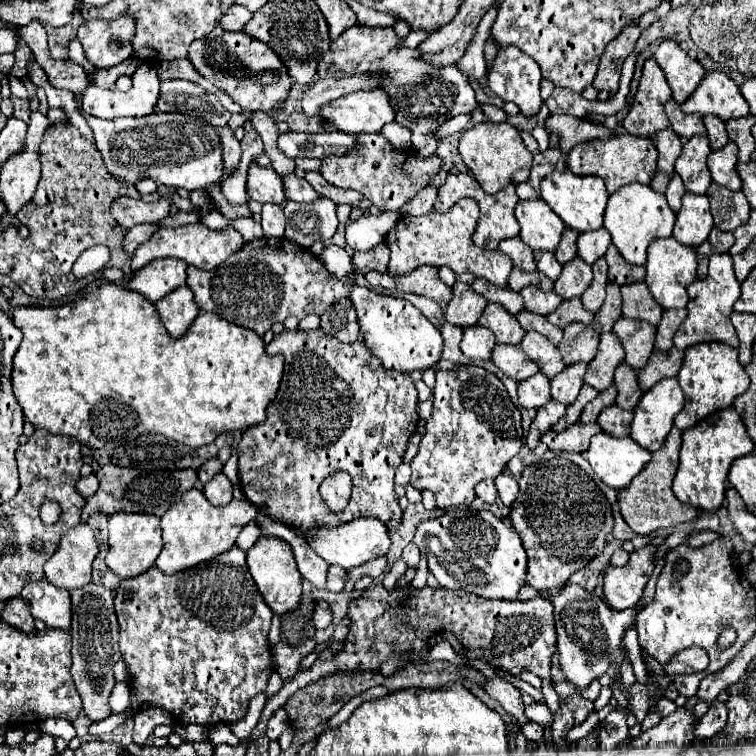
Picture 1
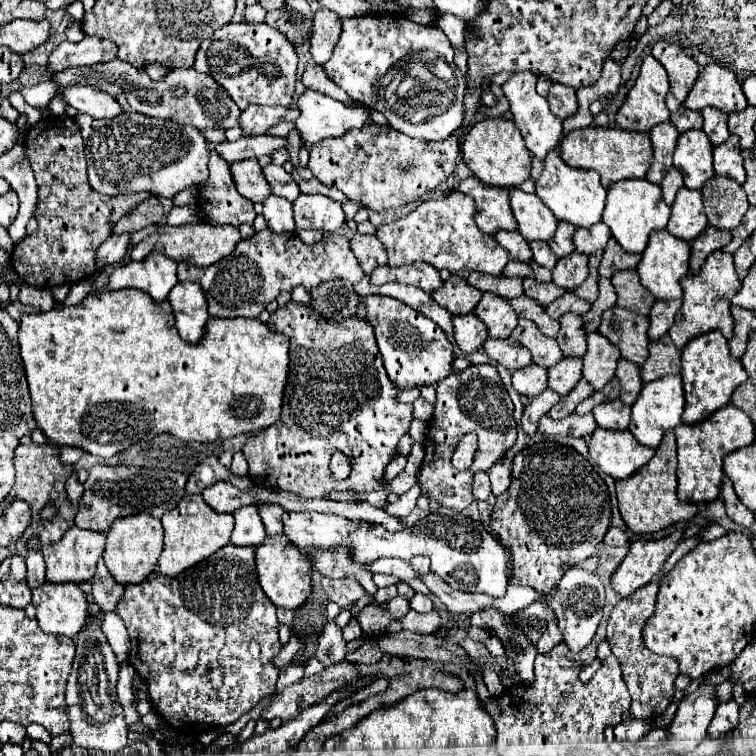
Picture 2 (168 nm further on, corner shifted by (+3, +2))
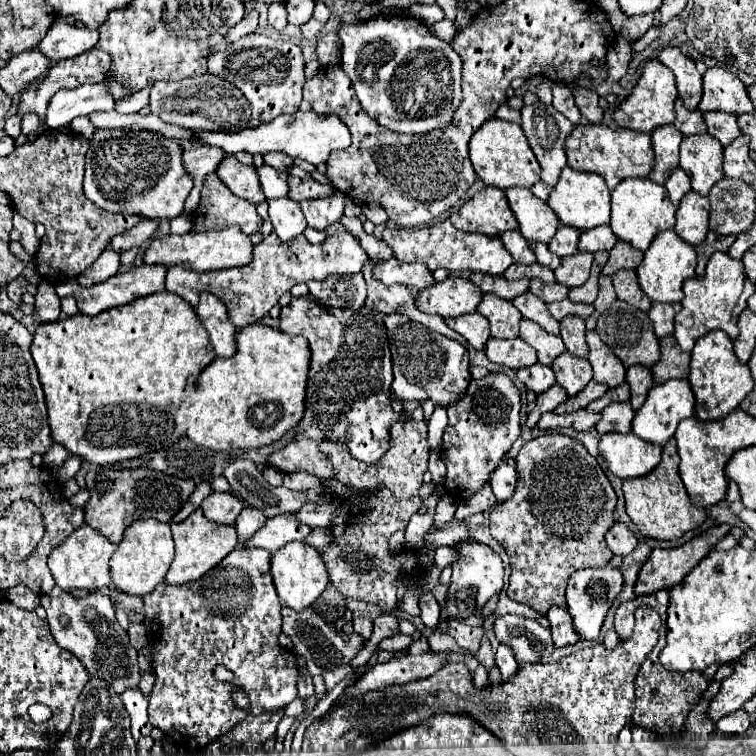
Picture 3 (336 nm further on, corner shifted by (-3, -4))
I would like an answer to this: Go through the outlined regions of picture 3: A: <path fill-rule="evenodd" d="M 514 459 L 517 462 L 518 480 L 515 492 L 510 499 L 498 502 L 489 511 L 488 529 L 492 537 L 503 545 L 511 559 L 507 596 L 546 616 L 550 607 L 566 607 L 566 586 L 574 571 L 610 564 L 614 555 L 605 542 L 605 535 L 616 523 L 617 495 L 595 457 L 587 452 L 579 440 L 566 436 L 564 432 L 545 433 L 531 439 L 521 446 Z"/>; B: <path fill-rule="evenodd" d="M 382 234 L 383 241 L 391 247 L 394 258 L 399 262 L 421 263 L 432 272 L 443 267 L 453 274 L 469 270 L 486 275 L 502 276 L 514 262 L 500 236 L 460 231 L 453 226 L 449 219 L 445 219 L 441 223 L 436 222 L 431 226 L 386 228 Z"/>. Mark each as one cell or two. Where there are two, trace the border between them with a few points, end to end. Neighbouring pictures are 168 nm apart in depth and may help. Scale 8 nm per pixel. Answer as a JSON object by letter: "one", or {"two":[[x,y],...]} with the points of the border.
{"A":"one","B":"one"}

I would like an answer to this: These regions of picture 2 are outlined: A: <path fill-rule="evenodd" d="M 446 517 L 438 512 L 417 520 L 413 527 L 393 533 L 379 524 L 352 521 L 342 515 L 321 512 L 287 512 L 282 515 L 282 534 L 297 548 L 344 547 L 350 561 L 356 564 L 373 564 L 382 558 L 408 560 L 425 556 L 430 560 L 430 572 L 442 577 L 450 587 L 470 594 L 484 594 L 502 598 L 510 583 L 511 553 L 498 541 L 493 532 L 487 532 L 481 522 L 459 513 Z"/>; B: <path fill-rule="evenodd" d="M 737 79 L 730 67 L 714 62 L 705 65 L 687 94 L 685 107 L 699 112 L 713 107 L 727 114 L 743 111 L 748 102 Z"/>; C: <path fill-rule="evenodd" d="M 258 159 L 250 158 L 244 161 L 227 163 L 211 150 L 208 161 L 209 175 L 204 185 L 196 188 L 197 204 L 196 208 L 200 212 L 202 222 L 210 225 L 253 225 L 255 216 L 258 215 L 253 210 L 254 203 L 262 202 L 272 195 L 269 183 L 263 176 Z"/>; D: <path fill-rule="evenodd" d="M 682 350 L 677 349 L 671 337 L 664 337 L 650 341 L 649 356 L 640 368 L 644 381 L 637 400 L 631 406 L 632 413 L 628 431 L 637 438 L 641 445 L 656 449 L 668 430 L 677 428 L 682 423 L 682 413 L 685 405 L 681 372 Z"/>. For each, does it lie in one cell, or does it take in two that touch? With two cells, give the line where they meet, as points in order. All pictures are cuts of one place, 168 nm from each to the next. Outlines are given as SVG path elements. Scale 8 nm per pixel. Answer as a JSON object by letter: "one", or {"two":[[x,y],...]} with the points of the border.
{"A":"one","B":"one","C":{"two":[[230,163],[229,172],[235,188],[253,203]]},"D":{"two":[[679,374],[665,374],[644,383]]}}

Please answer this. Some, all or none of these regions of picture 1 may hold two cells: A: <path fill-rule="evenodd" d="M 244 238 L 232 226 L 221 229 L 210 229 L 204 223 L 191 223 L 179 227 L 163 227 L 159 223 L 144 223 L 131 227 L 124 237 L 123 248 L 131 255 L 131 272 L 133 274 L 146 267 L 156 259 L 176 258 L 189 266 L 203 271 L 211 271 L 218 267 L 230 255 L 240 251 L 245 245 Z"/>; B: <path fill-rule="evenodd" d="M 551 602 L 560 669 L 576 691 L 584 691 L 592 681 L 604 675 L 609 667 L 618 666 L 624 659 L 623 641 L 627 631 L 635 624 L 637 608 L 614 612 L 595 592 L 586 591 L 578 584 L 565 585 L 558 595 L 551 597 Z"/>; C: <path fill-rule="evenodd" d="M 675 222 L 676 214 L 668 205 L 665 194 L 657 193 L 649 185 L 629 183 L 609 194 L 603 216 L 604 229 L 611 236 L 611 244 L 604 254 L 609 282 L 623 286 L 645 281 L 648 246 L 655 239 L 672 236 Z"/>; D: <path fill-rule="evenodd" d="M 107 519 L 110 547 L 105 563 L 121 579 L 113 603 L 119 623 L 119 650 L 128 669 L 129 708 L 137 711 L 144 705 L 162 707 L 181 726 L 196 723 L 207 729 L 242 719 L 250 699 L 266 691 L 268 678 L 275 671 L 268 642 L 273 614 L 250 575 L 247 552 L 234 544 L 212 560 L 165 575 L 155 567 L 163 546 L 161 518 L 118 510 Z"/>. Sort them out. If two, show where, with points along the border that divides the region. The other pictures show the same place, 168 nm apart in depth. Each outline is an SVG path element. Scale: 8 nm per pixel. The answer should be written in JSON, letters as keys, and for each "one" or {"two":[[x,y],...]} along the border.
{"A":{"two":[[161,228],[146,240],[133,253],[133,256]]},"B":"one","C":{"two":[[611,244],[617,248],[618,252],[628,262],[644,266]]},"D":{"two":[[154,566],[150,566],[136,576],[121,580]]}}

